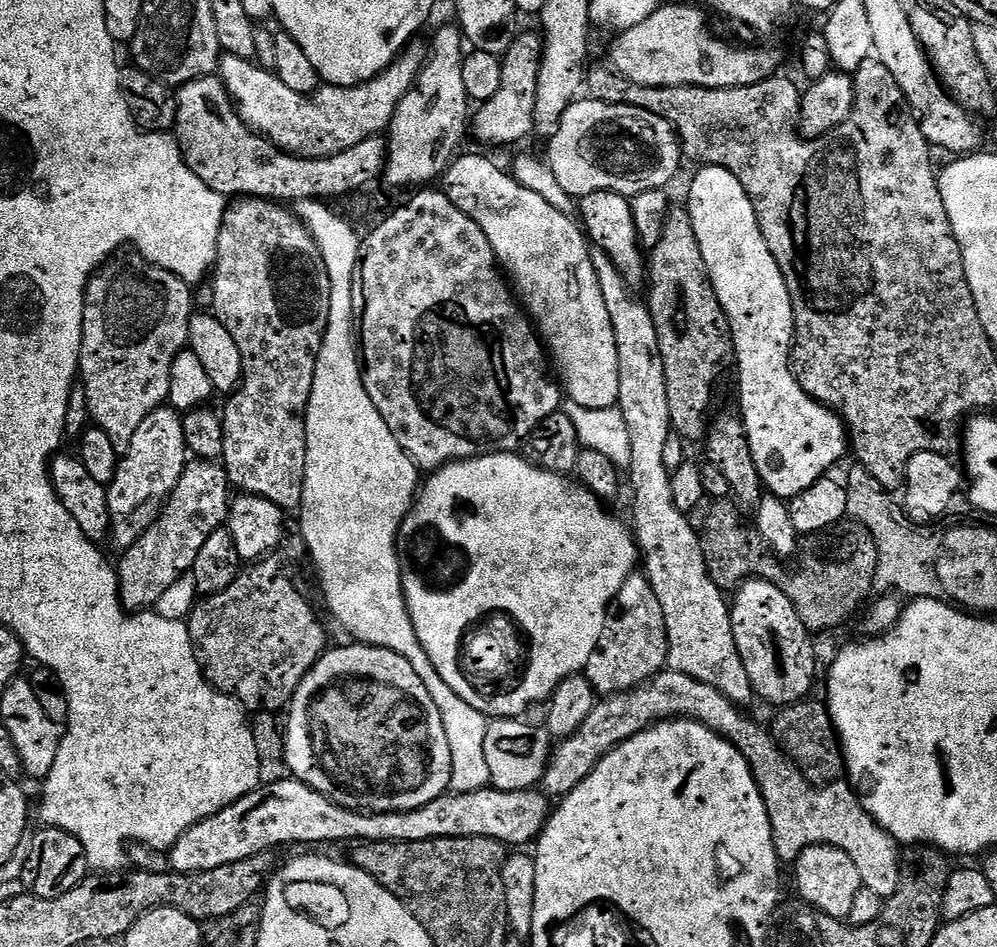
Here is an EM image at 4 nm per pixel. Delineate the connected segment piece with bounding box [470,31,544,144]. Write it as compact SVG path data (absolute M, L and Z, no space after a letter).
M521 31L517 35L516 41L510 46L510 50L501 59L502 66L502 86L498 86L498 94L494 98L483 101L480 108L475 109L470 120L471 135L476 135L476 140L480 144L516 144L519 140L524 140L528 135L533 135L536 119L534 118L534 104L538 102L538 84L540 59L544 57L544 42L539 35L532 32Z

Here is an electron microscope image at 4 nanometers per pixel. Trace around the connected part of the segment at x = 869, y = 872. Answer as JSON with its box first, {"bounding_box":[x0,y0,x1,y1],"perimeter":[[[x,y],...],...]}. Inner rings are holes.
{"bounding_box":[543,670,902,898],"perimeter":[[[671,670],[659,672],[638,688],[603,697],[574,735],[561,739],[553,747],[548,757],[548,769],[544,771],[543,791],[552,798],[570,795],[574,786],[581,784],[595,770],[596,763],[605,754],[659,721],[669,718],[698,720],[731,740],[751,766],[766,802],[776,856],[781,862],[796,861],[807,848],[815,844],[829,844],[846,850],[846,854],[854,858],[854,866],[858,866],[863,887],[874,890],[874,894],[882,898],[894,895],[902,883],[901,845],[864,809],[855,788],[847,782],[823,787],[811,784],[784,755],[771,731],[765,725],[763,728],[760,724],[751,724],[740,712],[743,711],[718,690],[714,690],[714,686],[706,686],[706,682],[690,678],[690,674]]]}

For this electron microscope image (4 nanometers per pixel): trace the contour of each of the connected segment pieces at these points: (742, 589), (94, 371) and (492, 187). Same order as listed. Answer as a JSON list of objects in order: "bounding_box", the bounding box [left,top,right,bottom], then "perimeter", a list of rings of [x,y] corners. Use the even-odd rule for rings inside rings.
[{"bounding_box":[731,579,816,706],"perimeter":[[[759,579],[745,580],[735,589],[736,604],[731,605],[732,629],[738,650],[742,654],[742,662],[746,666],[746,674],[750,674],[753,693],[760,696],[768,704],[787,706],[798,704],[809,695],[812,683],[816,680],[816,648],[812,645],[813,633],[798,618],[798,610],[794,610],[794,602],[786,598],[782,588],[768,581]]]},{"bounding_box":[78,250,194,454],"perimeter":[[[135,250],[125,251],[109,260],[88,283],[84,295],[84,325],[78,376],[86,390],[91,423],[109,436],[117,453],[123,454],[128,449],[130,438],[134,438],[134,430],[142,426],[142,421],[155,408],[167,401],[170,394],[170,366],[174,366],[174,358],[178,358],[178,354],[188,348],[190,318],[194,314],[192,292],[193,285],[170,274],[170,270],[162,270],[145,260]]]},{"bounding_box":[442,155,620,410],"perimeter":[[[457,155],[448,165],[442,177],[443,192],[448,195],[450,202],[454,202],[454,206],[458,206],[458,210],[462,210],[462,214],[478,225],[482,234],[486,234],[496,255],[496,263],[530,317],[567,399],[590,410],[613,407],[620,398],[618,346],[614,338],[614,326],[610,322],[610,310],[606,310],[606,298],[602,296],[602,286],[594,270],[590,240],[583,227],[565,212],[554,210],[554,206],[550,206],[542,194],[526,190],[526,186],[519,184],[515,176],[505,169],[504,173],[494,161],[484,156],[464,155]]]}]

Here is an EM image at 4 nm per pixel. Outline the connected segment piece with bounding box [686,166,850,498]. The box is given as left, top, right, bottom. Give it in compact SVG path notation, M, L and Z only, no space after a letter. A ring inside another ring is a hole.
M704 166L699 171L700 173L693 178L692 185L688 188L686 207L690 214L690 222L694 222L694 238L698 238L698 250L702 250L702 262L706 262L706 270L708 271L710 282L714 286L714 294L724 311L726 328L730 333L730 348L734 353L734 360L736 356L736 372L740 375L740 408L738 407L738 415L746 426L746 438L750 442L750 454L754 454L754 466L758 466L760 481L763 482L765 489L771 495L791 498L802 494L802 490L810 490L810 486L814 486L814 482L825 479L831 473L828 471L843 458L844 451L846 453L849 451L850 436L846 431L844 421L832 409L827 408L824 404L820 404L810 394L806 394L806 390L802 390L802 386L797 382L794 373L792 373L791 355L796 335L796 323L794 322L794 306L790 302L790 290L786 286L786 278L782 278L782 270L778 266L774 254L770 254L770 246L766 246L766 238L762 234L760 223L754 214L754 206L746 194L746 190L742 190L742 182L738 182L738 178L734 178L734 174L730 174L730 170Z

